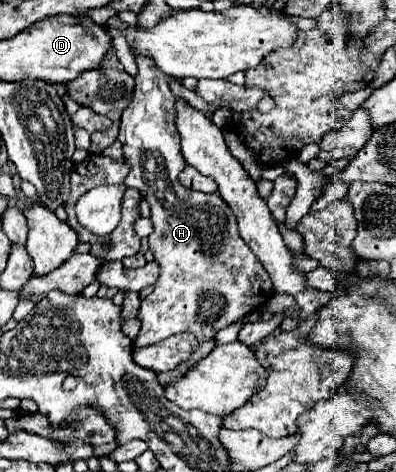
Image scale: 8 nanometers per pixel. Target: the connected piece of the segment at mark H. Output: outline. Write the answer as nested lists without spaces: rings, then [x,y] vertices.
[[[136,57],[136,65],[136,89],[122,113],[118,141],[124,147],[124,159],[130,163],[124,185],[138,189],[152,209],[154,233],[148,243],[160,265],[160,277],[154,291],[142,301],[138,313],[142,329],[134,345],[150,347],[180,331],[192,333],[198,341],[210,341],[220,329],[260,309],[274,287],[264,265],[256,261],[256,255],[238,235],[234,213],[224,199],[218,193],[196,193],[178,183],[178,173],[186,163],[180,157],[180,137],[172,121],[170,77],[164,77],[144,57]]]

